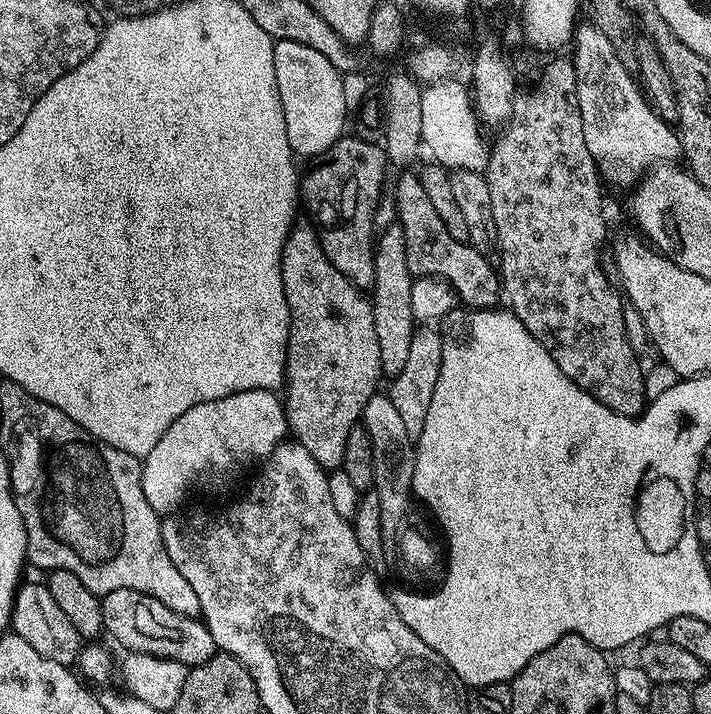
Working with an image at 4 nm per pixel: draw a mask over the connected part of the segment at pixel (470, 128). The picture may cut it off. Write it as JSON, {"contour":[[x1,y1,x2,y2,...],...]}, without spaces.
{"contour":[[449,78,439,84,431,84,425,87,421,94,422,106,422,132,423,147,428,148,428,152,435,163,449,170,462,169,483,173,488,167,488,157,490,155,489,145,484,145,484,140,480,137,482,125,476,115,476,109,472,102,472,94,467,83,459,84,456,78]]}

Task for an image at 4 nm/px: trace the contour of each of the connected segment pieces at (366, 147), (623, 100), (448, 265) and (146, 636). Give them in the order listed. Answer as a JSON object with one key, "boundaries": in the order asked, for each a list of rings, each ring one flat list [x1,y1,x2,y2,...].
{"boundaries":[[[351,134,345,135,330,150,315,161,316,164,308,173,302,176,302,208,308,211,311,223,320,235,322,250,326,250,326,258,338,266,340,273,350,281,355,288,371,289,375,280,375,247,374,247,374,214,382,201,380,191,384,188,384,171,389,171,388,160,384,149,379,143,371,144,368,138,357,138]],[[587,22,581,23,572,38,570,59,576,67,576,97,582,114,582,134,592,157,603,165,605,177,608,175,618,184,632,186,645,170,661,162,681,159,677,131,648,105,629,65,620,61,614,46,610,46,610,38,606,38,602,30]],[[400,174,396,177,396,218,406,238,406,262,413,277,437,276,456,291,457,301,466,308,495,308,502,300,502,281,499,271,487,255,480,253,470,243,450,234,442,226,442,218,434,211,426,190,422,190,419,175]],[[114,590,101,599,100,605,104,632,112,635,129,653,141,652,146,655,160,656,162,659,174,659,187,666,201,664,209,660,211,656,217,655,216,643,203,619,178,614,170,610,170,606,162,606,162,602,158,602,158,598,150,594,142,594,138,590]]]}

